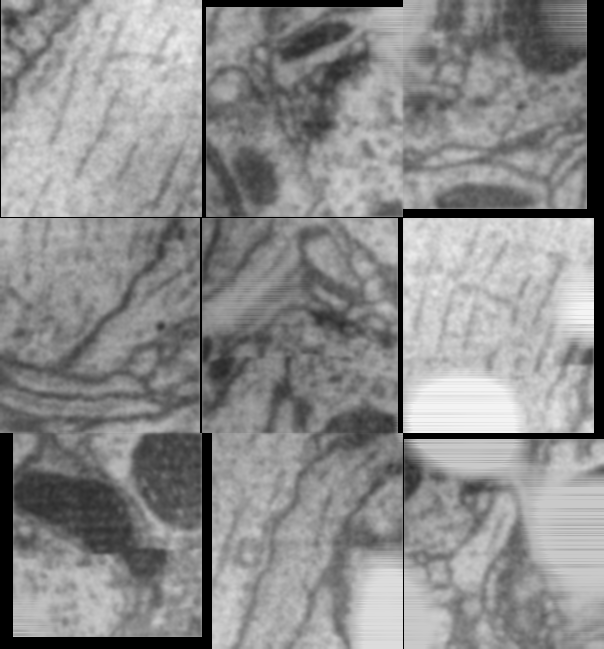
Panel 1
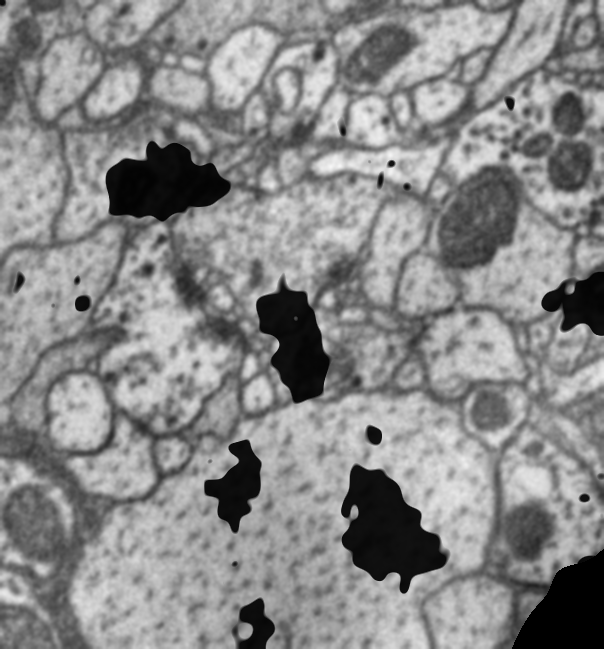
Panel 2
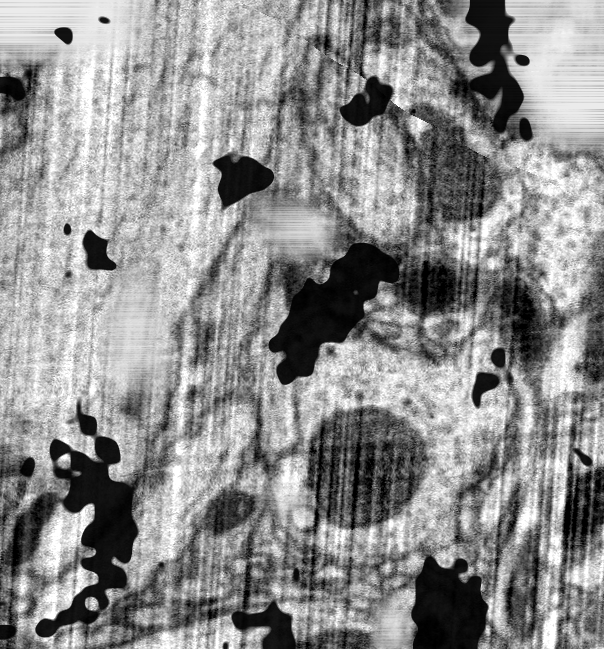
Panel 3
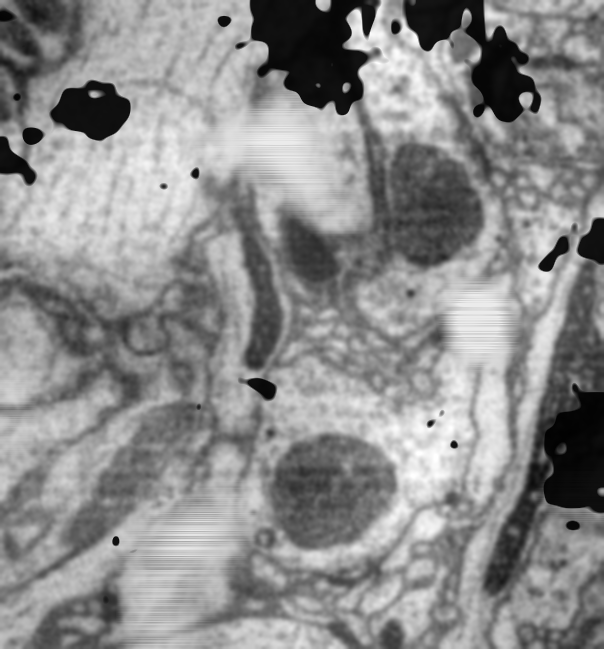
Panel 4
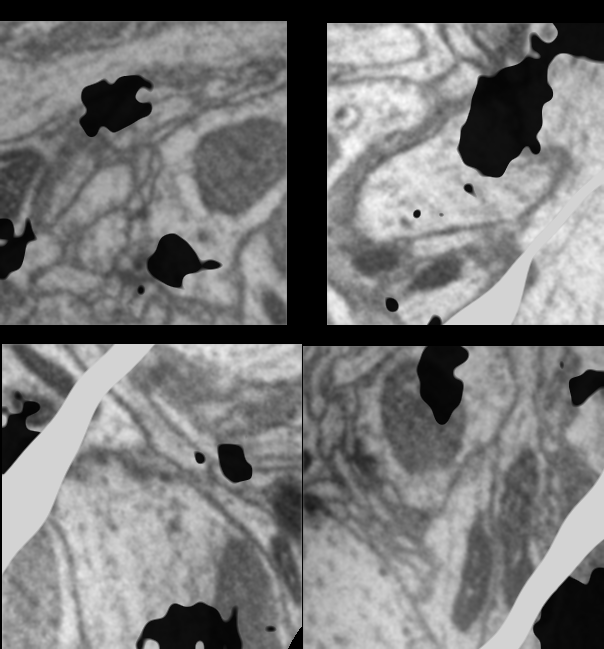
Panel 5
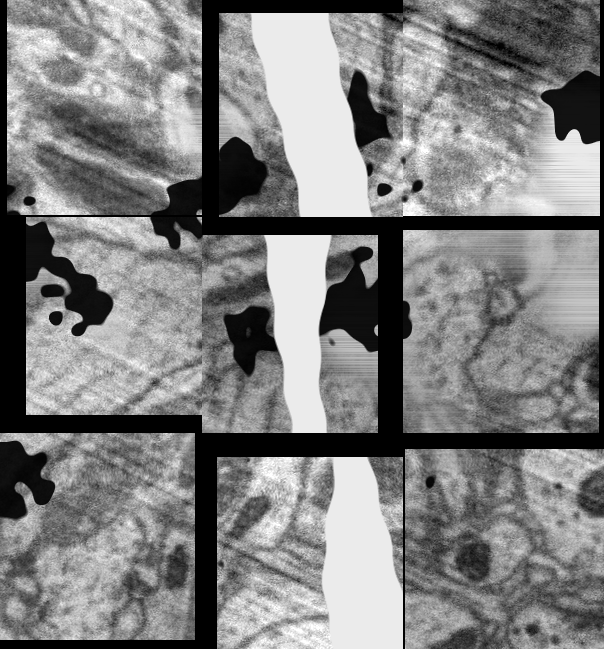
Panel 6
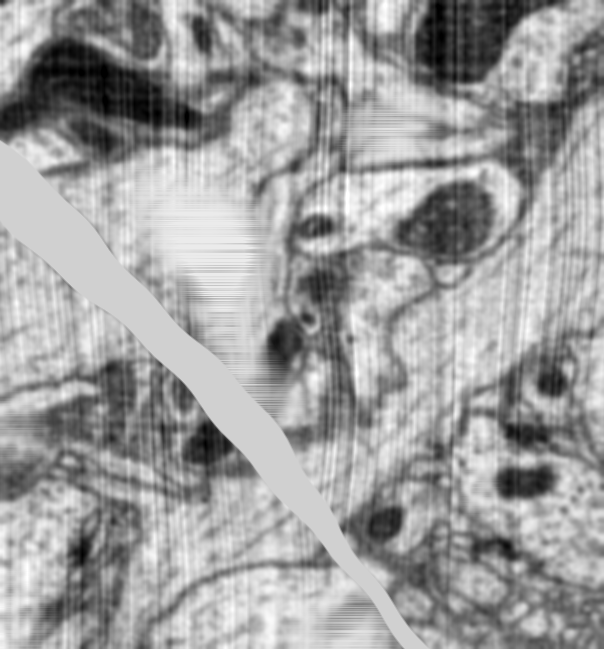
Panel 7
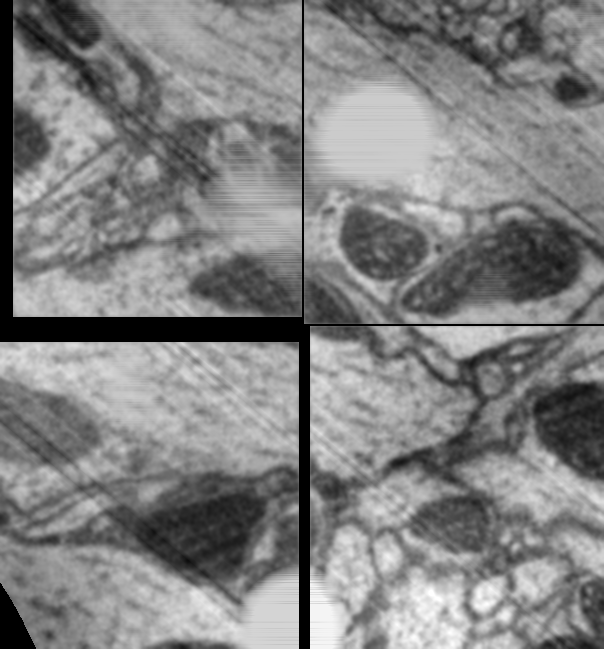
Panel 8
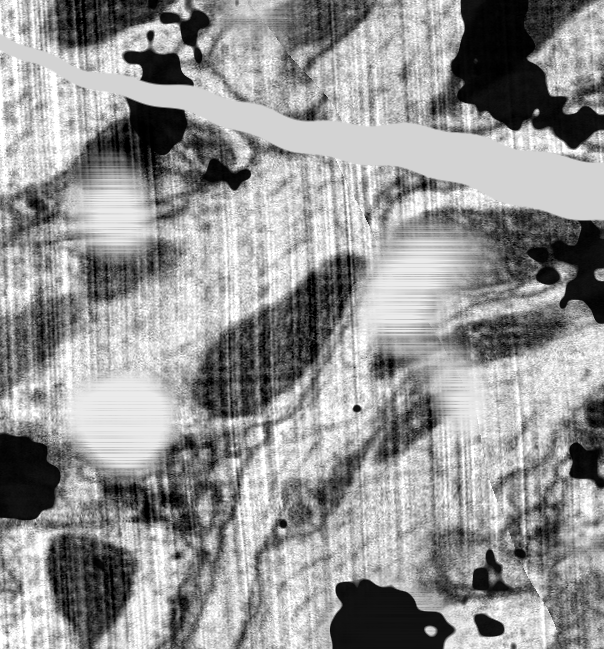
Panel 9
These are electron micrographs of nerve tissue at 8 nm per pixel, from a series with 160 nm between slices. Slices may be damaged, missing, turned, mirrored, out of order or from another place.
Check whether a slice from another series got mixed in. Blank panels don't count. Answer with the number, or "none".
2

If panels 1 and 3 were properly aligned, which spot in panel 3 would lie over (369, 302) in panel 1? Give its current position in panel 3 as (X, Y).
(390, 304)

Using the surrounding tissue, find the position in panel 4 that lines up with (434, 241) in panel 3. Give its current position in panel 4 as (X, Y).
(408, 268)

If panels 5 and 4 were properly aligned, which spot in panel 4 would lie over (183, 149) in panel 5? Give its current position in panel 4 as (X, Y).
(480, 248)

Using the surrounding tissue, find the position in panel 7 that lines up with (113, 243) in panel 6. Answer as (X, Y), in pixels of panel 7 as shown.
(76, 194)

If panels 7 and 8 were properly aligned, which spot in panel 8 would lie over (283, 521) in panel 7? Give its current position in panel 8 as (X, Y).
(289, 41)

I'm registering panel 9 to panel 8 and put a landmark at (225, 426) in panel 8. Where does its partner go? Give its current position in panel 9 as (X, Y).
(195, 251)

